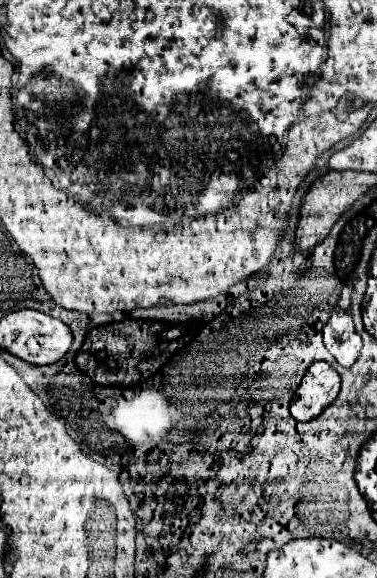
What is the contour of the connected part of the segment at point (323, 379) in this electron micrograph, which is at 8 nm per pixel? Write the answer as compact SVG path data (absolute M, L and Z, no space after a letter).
M315 362L305 372L293 400L291 416L297 422L311 422L339 396L339 374L327 362Z

